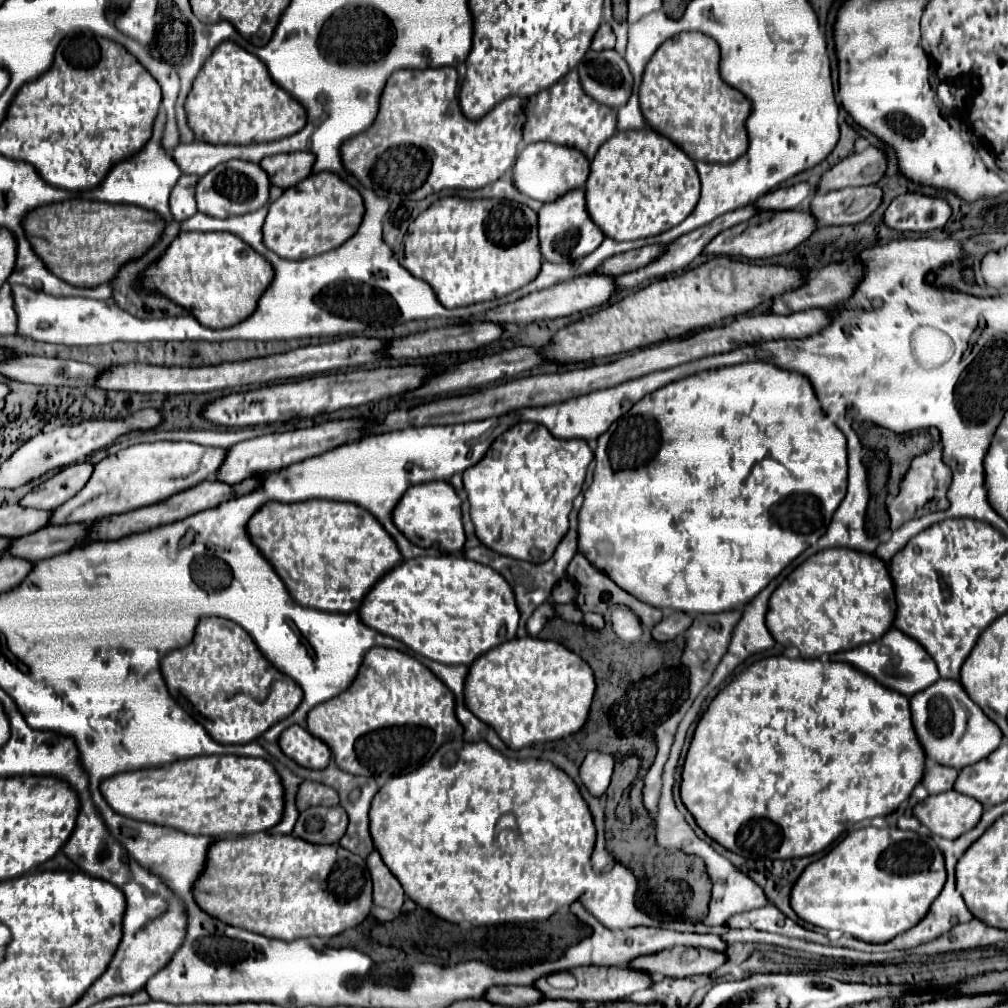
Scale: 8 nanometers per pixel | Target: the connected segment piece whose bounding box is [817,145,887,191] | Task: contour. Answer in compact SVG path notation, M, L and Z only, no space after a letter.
M867 147L861 153L853 153L839 161L835 167L831 167L827 173L823 173L819 181L819 189L845 189L845 187L859 187L859 185L875 185L887 171L887 155L879 147Z

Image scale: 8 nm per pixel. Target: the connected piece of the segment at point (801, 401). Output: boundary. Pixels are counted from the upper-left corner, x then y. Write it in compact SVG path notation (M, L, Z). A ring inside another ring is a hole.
M767 361L739 363L731 367L703 371L687 379L679 379L671 385L665 385L655 393L649 393L647 397L643 397L643 401L637 401L637 405L631 407L619 421L615 421L607 433L599 437L599 445L595 449L593 483L583 493L585 501L579 509L579 551L603 573L607 573L619 587L623 587L627 593L633 593L637 599L653 607L669 607L685 613L721 613L751 601L761 589L769 585L771 579L775 579L781 573L783 567L787 567L807 547L817 543L817 539L825 533L827 525L831 523L835 509L843 501L845 489L847 439L843 431L827 417L827 413L823 413L809 381L801 373L783 371ZM757 463L775 463L777 467L767 471L763 481L749 483Z

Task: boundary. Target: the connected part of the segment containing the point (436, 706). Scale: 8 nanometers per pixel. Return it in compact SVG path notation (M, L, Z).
M373 647L365 655L351 687L309 711L307 731L331 747L333 761L339 769L353 775L375 777L379 785L385 785L389 779L407 775L427 763L445 741L463 735L463 725L459 725L459 719L455 717L455 695L437 675L411 655L389 647Z

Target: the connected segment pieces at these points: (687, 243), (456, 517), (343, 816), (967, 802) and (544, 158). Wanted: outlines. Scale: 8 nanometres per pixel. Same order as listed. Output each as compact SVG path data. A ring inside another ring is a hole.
M751 203L751 205L745 205L743 209L735 209L735 211L731 211L731 213L723 213L723 215L719 215L715 221L711 221L711 223L707 223L707 225L703 225L703 227L699 227L699 229L695 229L695 231L691 231L691 233L679 237L679 239L675 239L673 243L669 243L669 245L665 247L665 253L663 253L657 261L653 261L651 265L617 277L617 279L619 279L619 281L617 281L617 283L619 283L619 289L631 289L631 287L637 287L639 283L643 283L645 279L663 277L663 275L669 275L669 273L675 273L675 271L679 271L679 269L689 267L689 263L693 263L693 261L703 253L705 245L707 245L719 231L725 231L725 229L729 229L729 227L733 227L733 225L739 225L739 223L743 223L743 221L751 219L755 213L759 213L759 209L757 209L755 203Z
M449 481L411 485L411 489L403 495L403 501L395 507L393 517L405 537L419 547L435 547L443 553L457 553L463 549L465 531L461 521L461 499Z
M311 807L305 809L293 835L309 843L339 843L347 829L347 813L343 807Z
M947 791L929 795L925 801L915 805L913 813L933 833L955 839L979 823L983 807L973 797L963 797L963 793Z
M531 143L519 153L517 163L513 167L513 183L515 187L531 199L539 199L543 203L557 201L571 189L579 189L585 185L589 177L589 159L573 147L555 145L555 143Z

